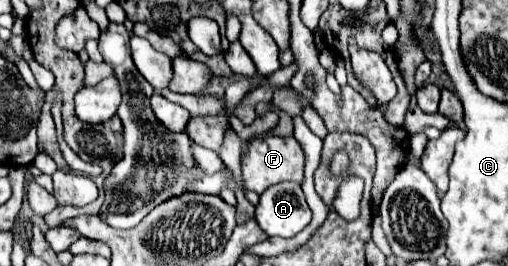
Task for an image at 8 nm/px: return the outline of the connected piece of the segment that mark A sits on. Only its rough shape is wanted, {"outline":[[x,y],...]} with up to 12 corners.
{"outline":[[286,181],[260,195],[256,221],[288,239],[312,221],[300,185]]}

